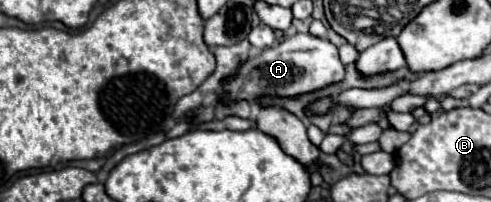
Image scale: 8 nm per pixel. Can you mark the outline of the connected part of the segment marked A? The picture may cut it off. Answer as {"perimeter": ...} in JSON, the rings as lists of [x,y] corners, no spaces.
{"perimeter":[[[295,33],[281,41],[275,47],[263,49],[259,55],[245,59],[241,67],[229,79],[221,81],[223,95],[219,99],[221,105],[237,103],[237,101],[257,101],[265,95],[269,97],[297,97],[303,93],[315,93],[323,87],[335,85],[343,81],[345,67],[339,61],[337,47],[327,39],[317,39],[311,33]]]}

